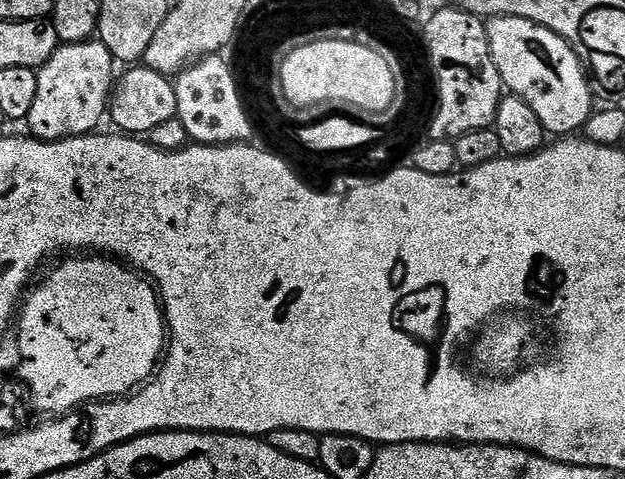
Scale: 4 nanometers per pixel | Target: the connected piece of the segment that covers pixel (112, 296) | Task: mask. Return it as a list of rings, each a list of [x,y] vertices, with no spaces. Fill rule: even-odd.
[[[77,260],[65,264],[65,268],[53,272],[50,280],[45,280],[42,288],[29,300],[29,308],[25,308],[25,316],[21,316],[21,347],[25,355],[25,379],[29,380],[36,393],[37,404],[44,412],[65,412],[69,404],[85,400],[89,396],[109,396],[113,392],[125,392],[125,388],[133,388],[137,380],[145,380],[149,376],[149,368],[153,368],[153,360],[162,360],[167,351],[167,329],[165,326],[165,309],[161,306],[161,297],[156,287],[140,272],[124,262],[105,264],[105,260]]]

